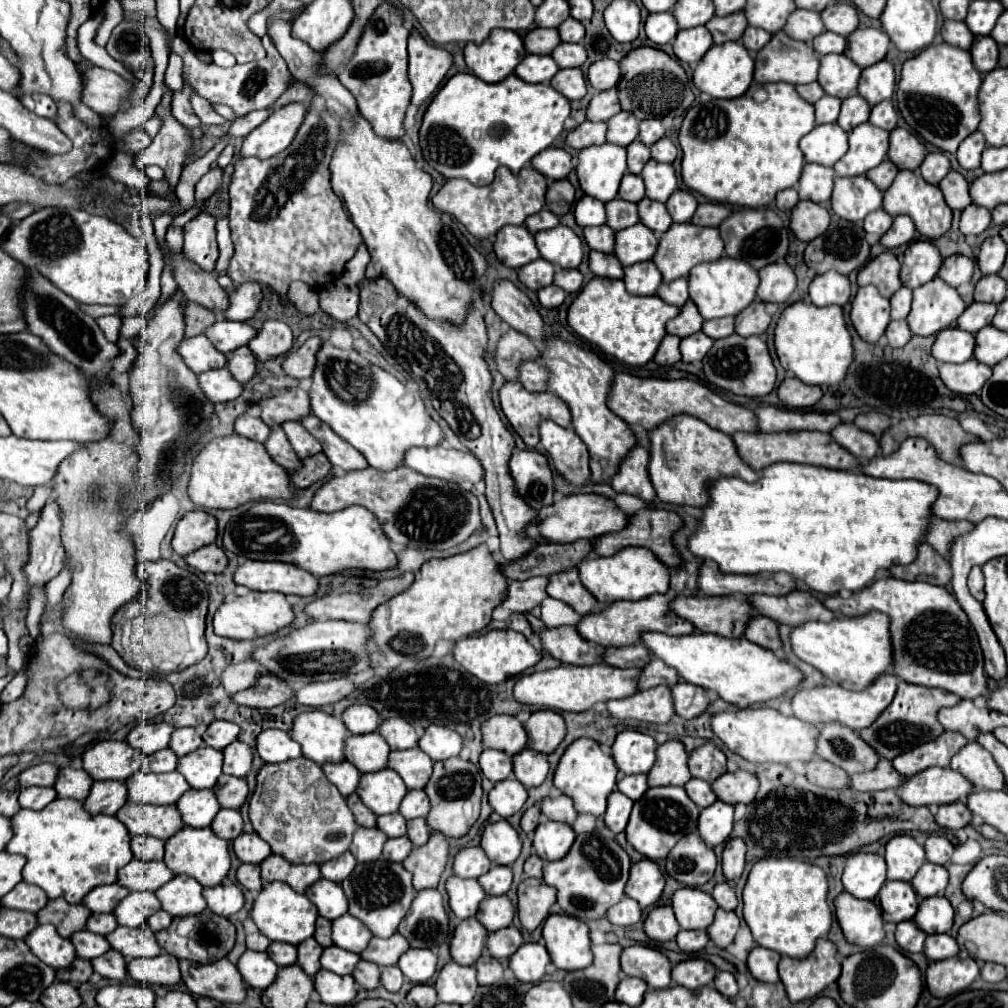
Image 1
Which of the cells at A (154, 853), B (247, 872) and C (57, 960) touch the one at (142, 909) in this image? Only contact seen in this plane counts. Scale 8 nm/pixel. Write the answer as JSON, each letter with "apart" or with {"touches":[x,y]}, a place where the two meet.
{"A":"apart","B":"apart","C":"apart"}

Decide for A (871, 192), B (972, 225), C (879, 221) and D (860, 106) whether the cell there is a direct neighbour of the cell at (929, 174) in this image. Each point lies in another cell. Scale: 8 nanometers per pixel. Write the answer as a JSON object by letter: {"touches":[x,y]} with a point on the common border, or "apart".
{"A":"apart","B":"apart","C":"apart","D":"apart"}

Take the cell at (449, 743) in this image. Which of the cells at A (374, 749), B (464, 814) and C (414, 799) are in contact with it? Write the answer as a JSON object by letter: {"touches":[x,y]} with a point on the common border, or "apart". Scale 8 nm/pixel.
{"A":"apart","B":{"touches":[445,759]},"C":"apart"}

